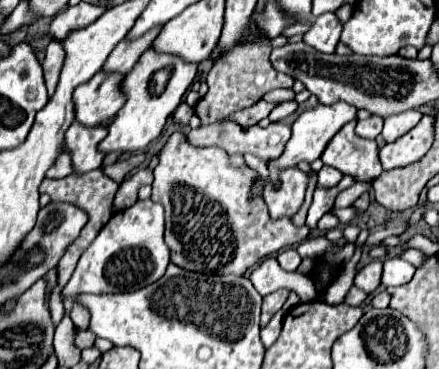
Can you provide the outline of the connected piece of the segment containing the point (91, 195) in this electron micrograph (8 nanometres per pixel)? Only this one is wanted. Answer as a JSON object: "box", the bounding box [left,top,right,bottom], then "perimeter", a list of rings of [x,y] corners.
{"box":[39,170,119,324],"perimeter":[[[93,170],[93,172],[87,172],[87,174],[73,174],[73,176],[61,178],[61,180],[43,180],[41,186],[39,186],[39,192],[41,194],[49,194],[53,202],[71,202],[71,204],[87,210],[89,220],[91,220],[81,230],[79,238],[67,248],[67,252],[63,254],[63,258],[59,260],[59,266],[57,266],[57,286],[53,288],[51,298],[49,298],[49,310],[51,310],[51,316],[53,316],[53,322],[55,324],[59,324],[61,318],[63,318],[63,298],[61,298],[61,290],[63,290],[63,286],[71,278],[71,274],[73,274],[73,270],[77,266],[79,254],[95,240],[95,236],[101,232],[101,228],[109,222],[109,218],[111,218],[111,204],[113,204],[113,198],[115,198],[117,188],[119,188],[119,184],[113,182],[111,178],[107,178],[101,170]]]}

